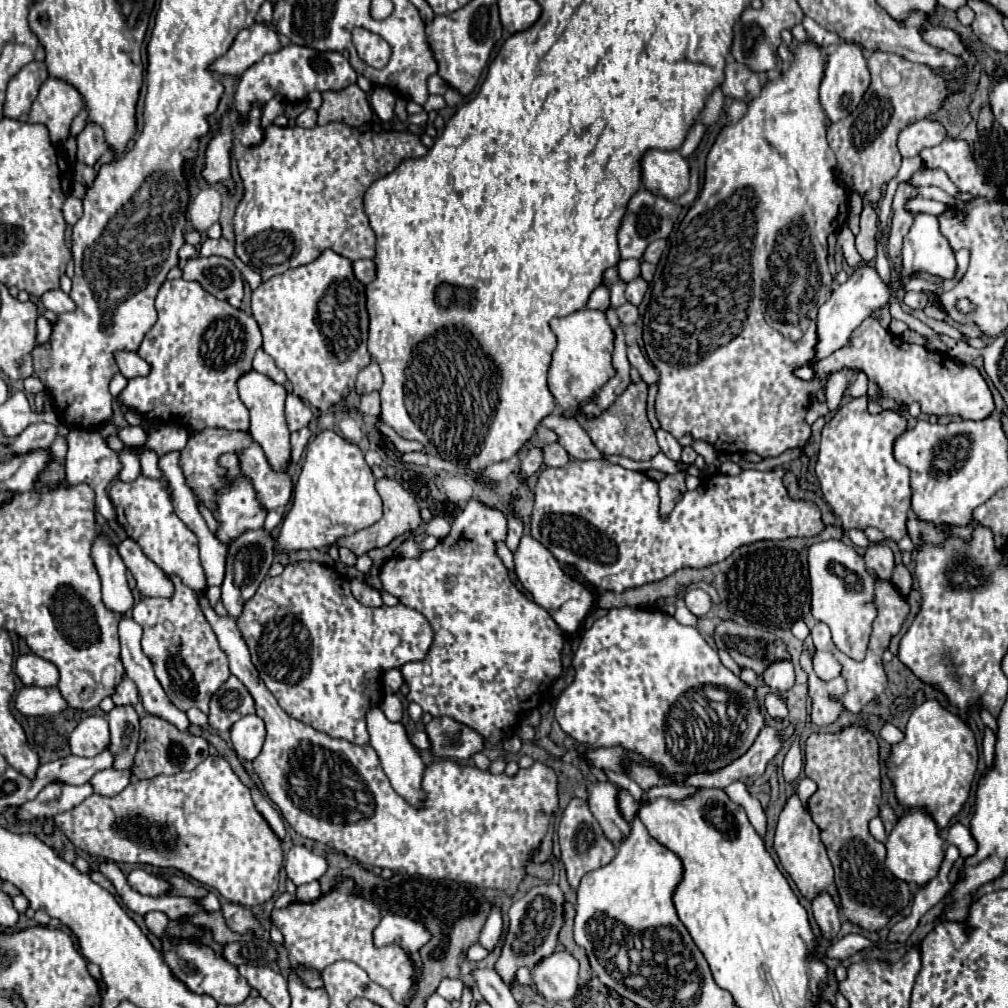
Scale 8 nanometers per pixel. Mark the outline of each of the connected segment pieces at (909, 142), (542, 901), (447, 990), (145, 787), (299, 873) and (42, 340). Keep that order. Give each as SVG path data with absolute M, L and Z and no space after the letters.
M922 119L908 125L898 137L898 149L904 157L916 157L922 149L940 145L946 137L946 127L940 121Z
M556 883L546 885L534 885L524 897L520 897L508 911L510 917L510 931L506 935L502 955L496 963L496 971L502 977L502 981L512 981L516 975L516 969L526 965L534 967L538 959L544 959L546 955L554 953L558 945L558 931L562 927L562 905L564 895Z
M444 979L440 983L440 987L444 987L444 993L440 993L444 999L460 999L462 997L462 981L460 979Z
M222 755L206 757L196 769L176 775L158 775L130 783L116 797L93 794L82 803L53 818L54 825L84 853L104 857L114 863L148 863L154 867L174 867L196 881L218 889L218 893L244 907L254 907L272 899L278 887L278 873L283 866L280 839L266 819L258 813L250 789L234 775Z
M294 845L286 857L286 873L294 885L304 885L314 879L320 879L328 869L328 863L322 855L306 849L304 845Z
M40 315L38 317L38 345L42 345L42 347L50 347L50 343L48 343L48 339L50 339L50 333L52 333L52 325Z

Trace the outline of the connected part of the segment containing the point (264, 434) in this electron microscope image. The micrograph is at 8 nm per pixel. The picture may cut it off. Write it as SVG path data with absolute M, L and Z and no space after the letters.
M250 369L248 373L244 373L238 379L238 393L242 403L248 407L250 411L250 435L256 443L260 443L260 447L264 449L270 465L274 469L286 469L288 461L290 461L290 431L284 419L284 399L286 399L286 387L272 381L268 375L258 373L254 369Z

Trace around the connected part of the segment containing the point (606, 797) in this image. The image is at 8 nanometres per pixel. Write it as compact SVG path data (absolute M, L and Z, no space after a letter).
M594 783L588 791L588 805L598 819L604 835L614 845L620 845L630 835L630 825L622 819L616 801L616 789L612 783Z

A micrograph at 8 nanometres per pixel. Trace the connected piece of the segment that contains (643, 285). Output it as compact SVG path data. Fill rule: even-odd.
M642 277L630 281L630 283L626 285L626 299L628 299L632 305L640 305L646 289L648 289L648 283L646 283Z

